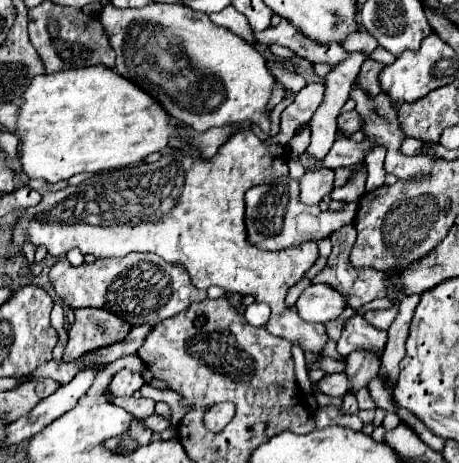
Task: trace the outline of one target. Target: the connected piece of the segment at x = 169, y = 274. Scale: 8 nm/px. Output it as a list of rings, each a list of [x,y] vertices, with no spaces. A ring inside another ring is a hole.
[[[152,253],[102,257],[90,265],[82,263],[80,267],[70,265],[68,259],[60,259],[50,269],[50,281],[68,307],[106,307],[130,325],[158,325],[204,297],[202,291],[192,285],[182,265],[166,263],[162,257]]]

